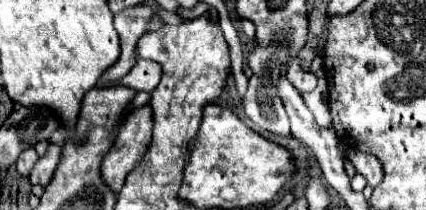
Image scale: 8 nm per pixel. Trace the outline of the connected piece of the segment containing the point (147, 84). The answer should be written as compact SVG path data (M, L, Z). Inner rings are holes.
M138 58L138 64L132 68L132 72L124 78L124 84L138 90L138 92L152 92L159 84L162 77L162 68L152 60Z

